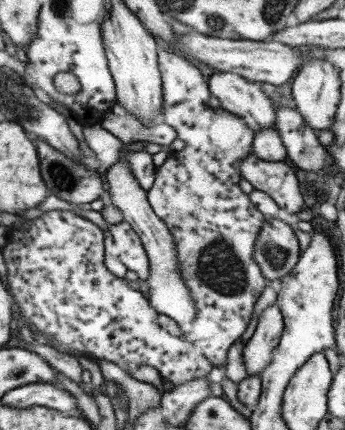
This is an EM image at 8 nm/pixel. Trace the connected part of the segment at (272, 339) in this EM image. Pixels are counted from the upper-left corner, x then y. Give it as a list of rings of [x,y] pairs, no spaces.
[[[275,304],[262,311],[254,334],[244,345],[242,352],[248,375],[260,375],[270,364],[275,348],[279,345],[283,328],[281,310]]]

